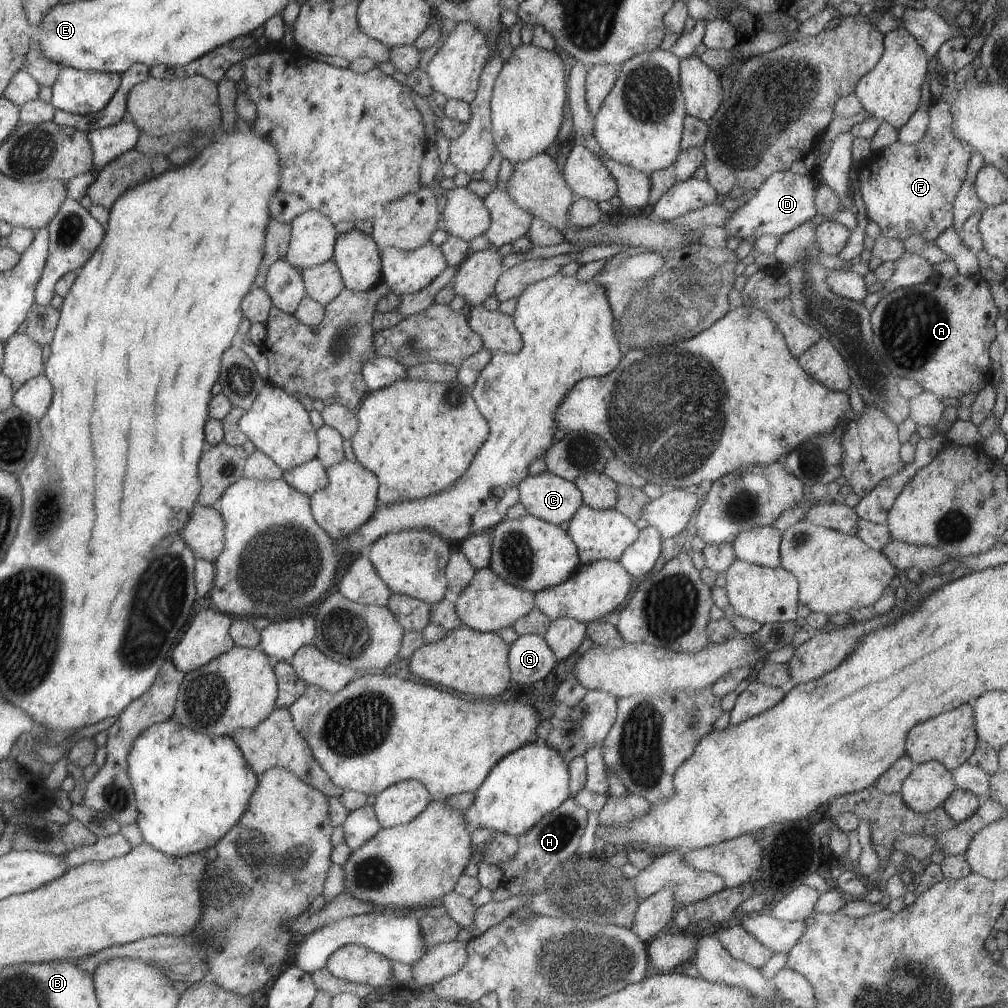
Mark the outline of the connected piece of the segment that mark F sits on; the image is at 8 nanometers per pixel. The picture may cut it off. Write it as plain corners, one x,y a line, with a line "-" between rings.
944,98
933,99
929,108
928,126
919,142
905,145
899,140
881,149
877,156
859,162
857,182
859,194
865,206
868,221
873,221
881,230
882,236
894,240
905,240
911,234
917,234
925,240
935,241
935,238
951,227
953,222
953,204
967,173
970,149
962,142
955,140
951,134
951,108

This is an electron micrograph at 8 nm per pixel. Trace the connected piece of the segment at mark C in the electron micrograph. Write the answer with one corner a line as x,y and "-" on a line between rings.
548,471
535,476
527,476
519,482
519,503
525,508
528,515
539,518
553,525
560,525
571,520
575,512
582,506
581,492
577,490
572,481
558,478

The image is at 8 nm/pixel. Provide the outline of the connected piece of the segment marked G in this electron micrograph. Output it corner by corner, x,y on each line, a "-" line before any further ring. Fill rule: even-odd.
523,635
509,645
508,668
510,681
533,684
551,673
557,661
545,640
538,635

